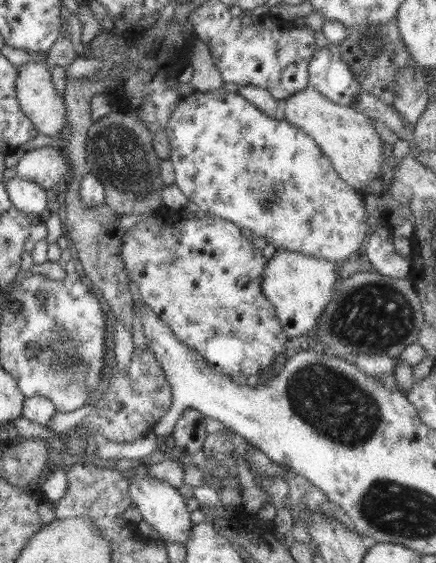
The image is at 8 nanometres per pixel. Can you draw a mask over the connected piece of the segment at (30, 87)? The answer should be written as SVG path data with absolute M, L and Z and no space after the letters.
M24 63L17 67L16 99L20 109L30 118L38 133L58 138L62 128L67 125L66 105L62 95L58 95L52 82L51 69L45 64Z

